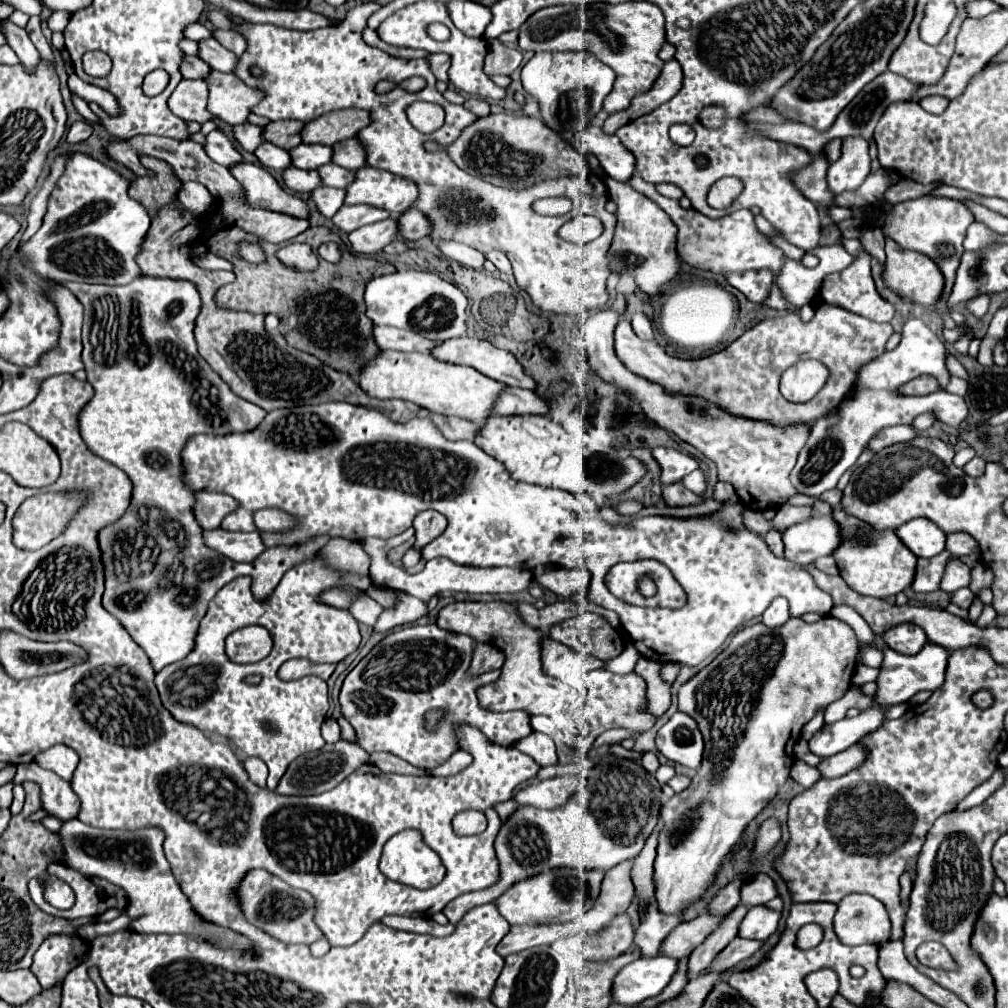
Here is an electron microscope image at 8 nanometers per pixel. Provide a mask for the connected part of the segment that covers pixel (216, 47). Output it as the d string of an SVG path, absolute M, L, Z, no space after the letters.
M203 38L197 44L199 44L197 56L203 62L207 62L213 70L233 72L235 64L237 64L237 56L233 52L229 52L227 48L223 48L215 38Z

